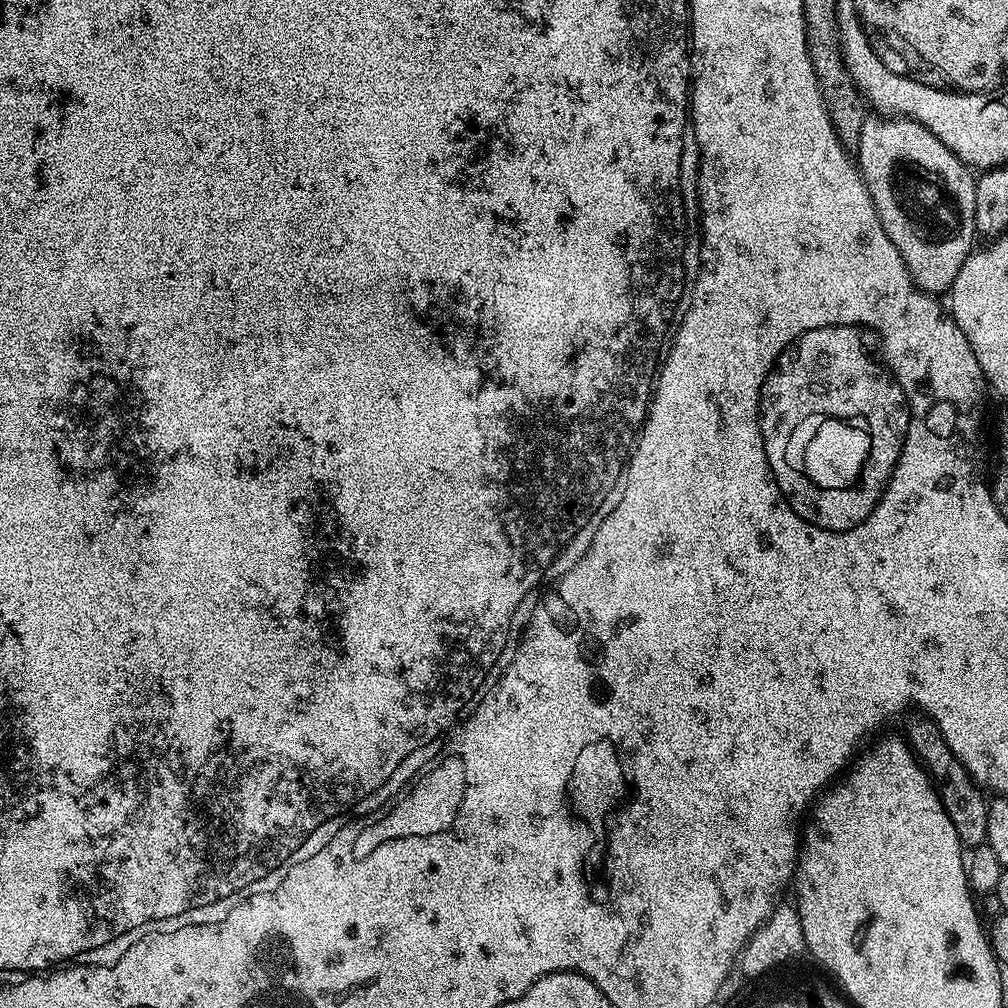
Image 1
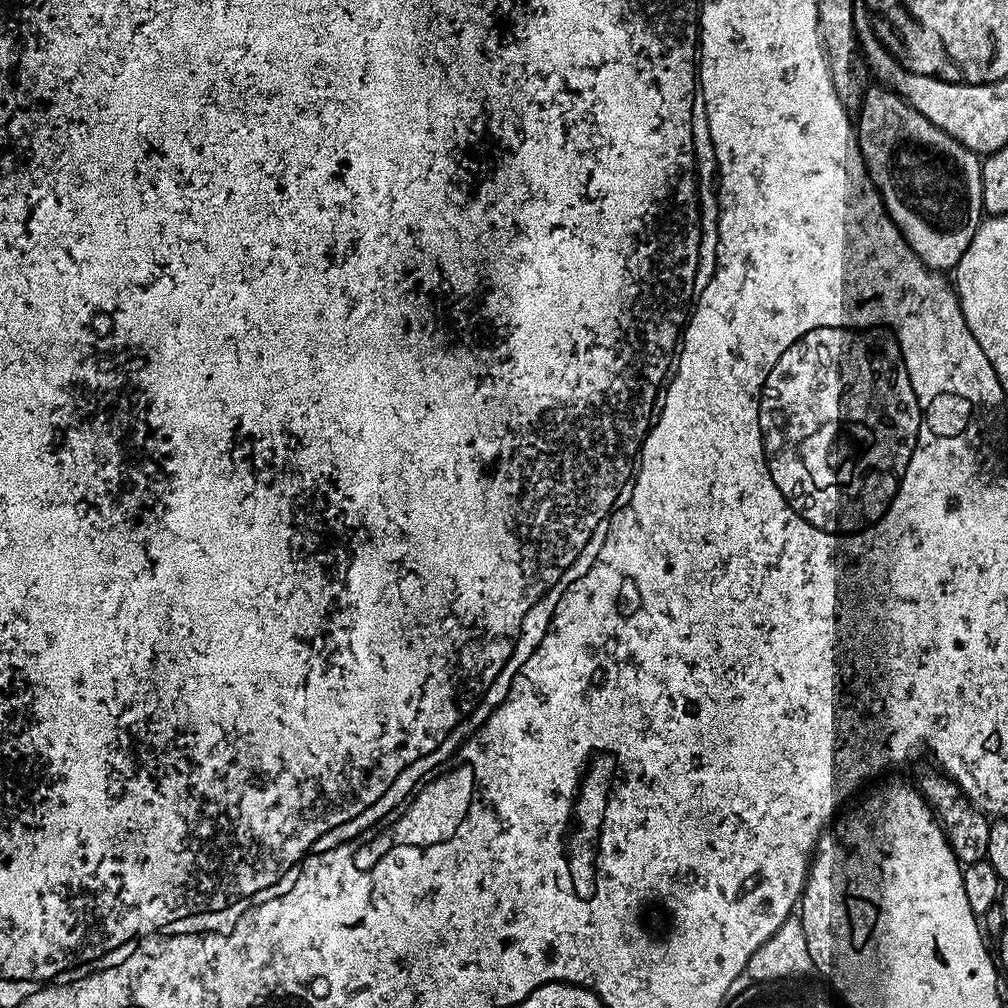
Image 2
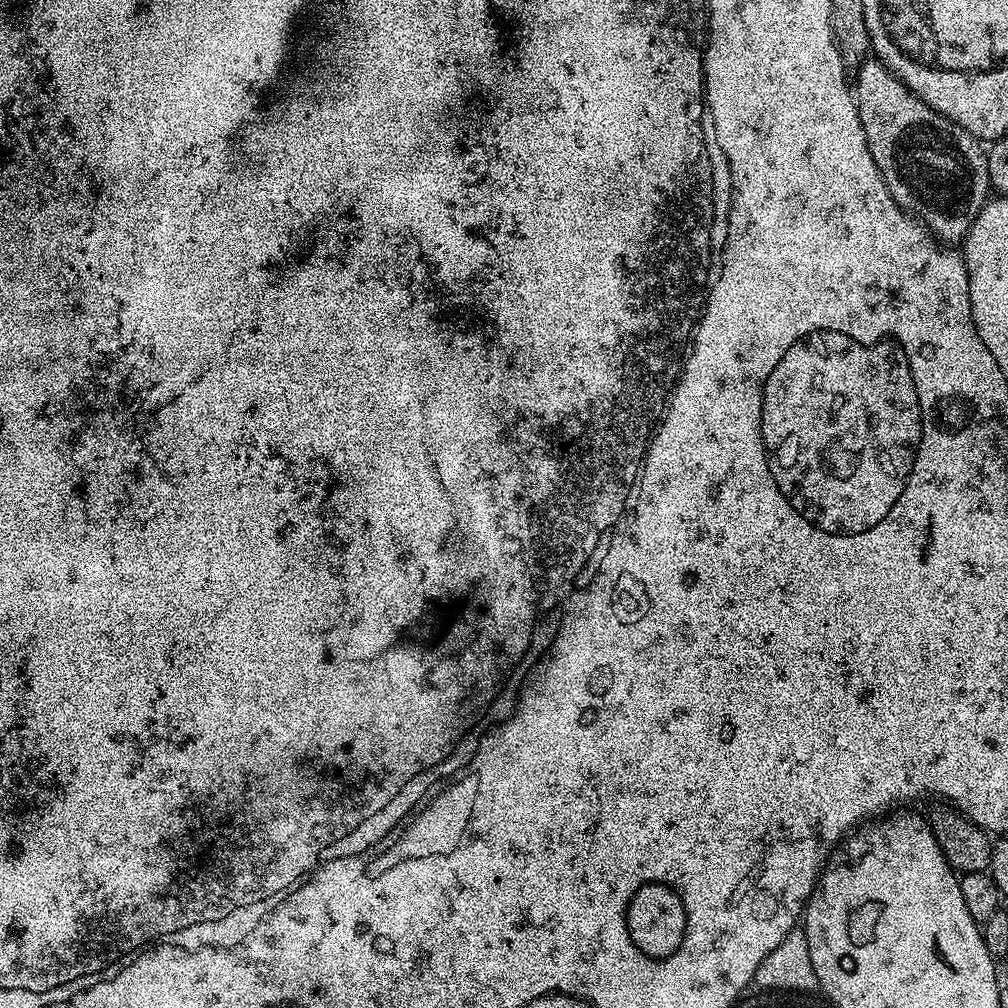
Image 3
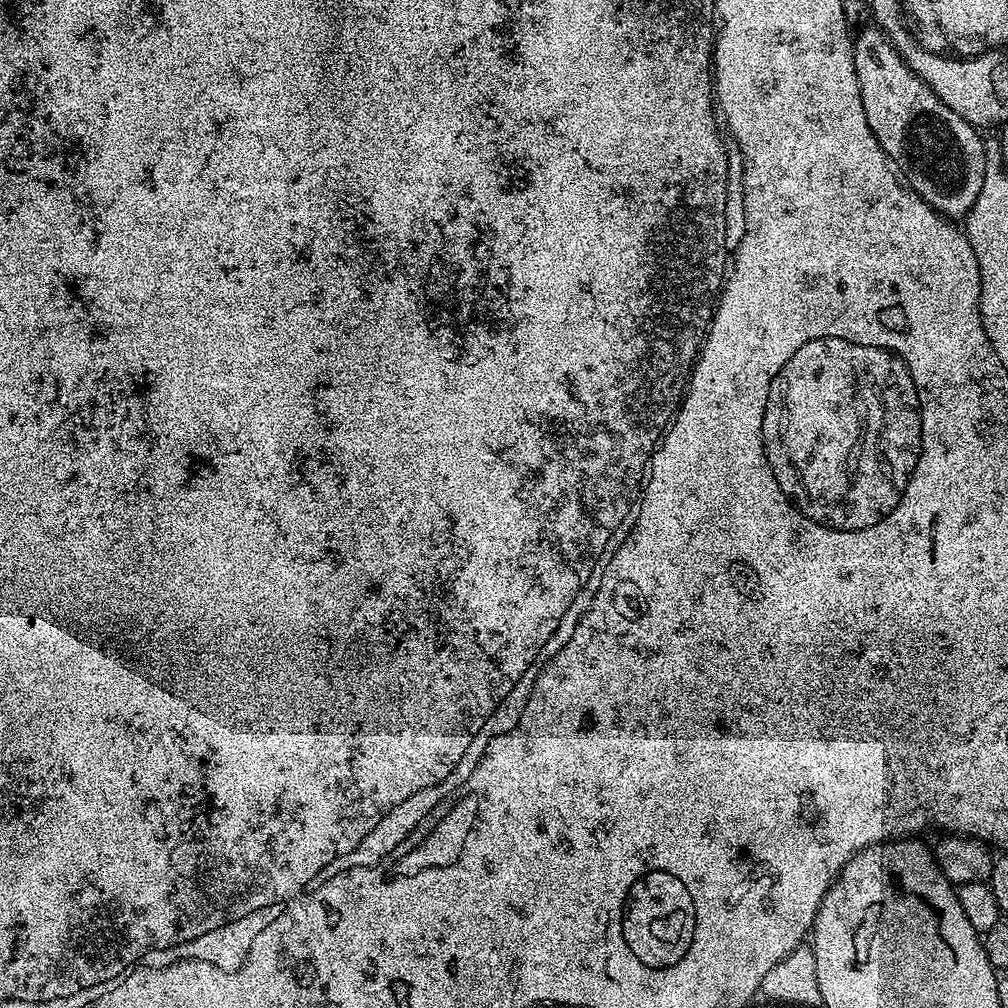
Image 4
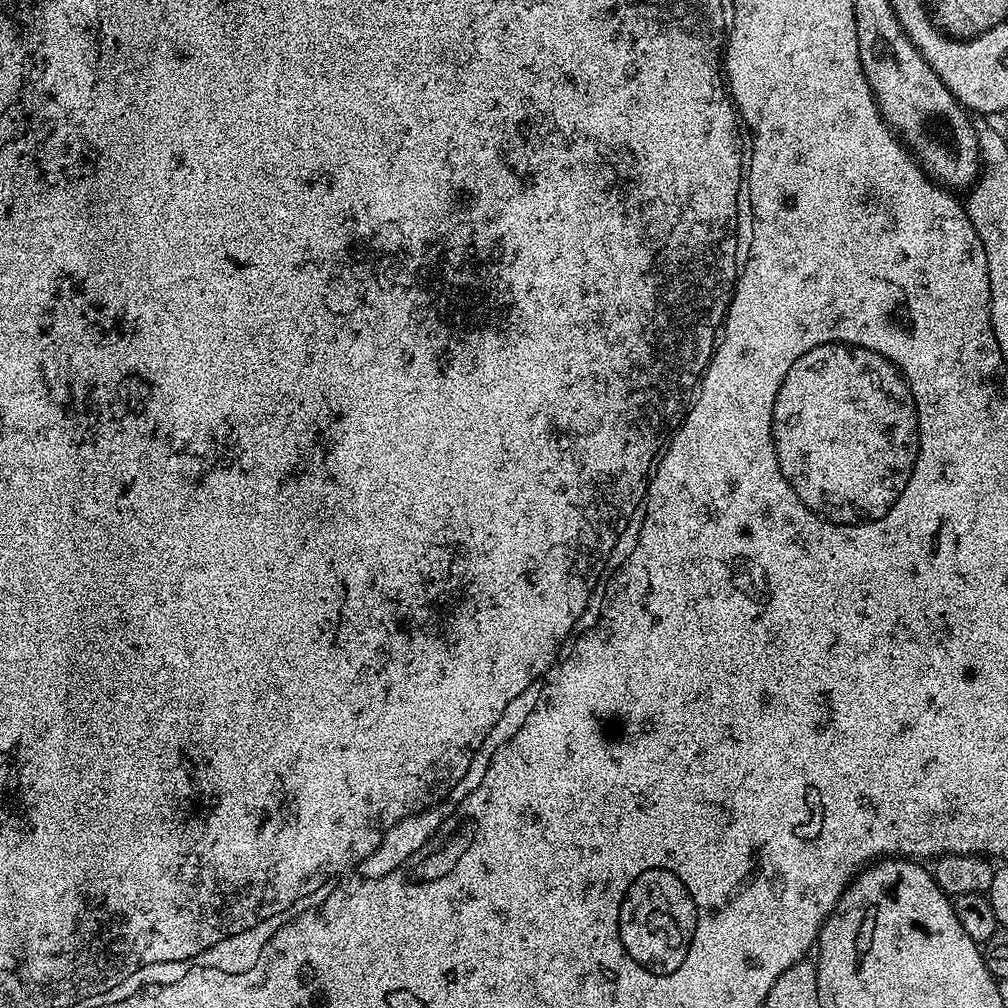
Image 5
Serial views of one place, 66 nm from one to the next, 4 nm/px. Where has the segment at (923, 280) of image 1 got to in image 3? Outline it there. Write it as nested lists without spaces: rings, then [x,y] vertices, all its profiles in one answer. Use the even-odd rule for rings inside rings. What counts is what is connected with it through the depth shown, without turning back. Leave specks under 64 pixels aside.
[[[875,58],[865,60],[855,69],[854,95],[868,149],[896,205],[923,224],[937,241],[948,246],[959,245],[968,235],[974,218],[990,199],[985,145],[950,118],[926,106],[920,96],[915,96],[886,65]]]

